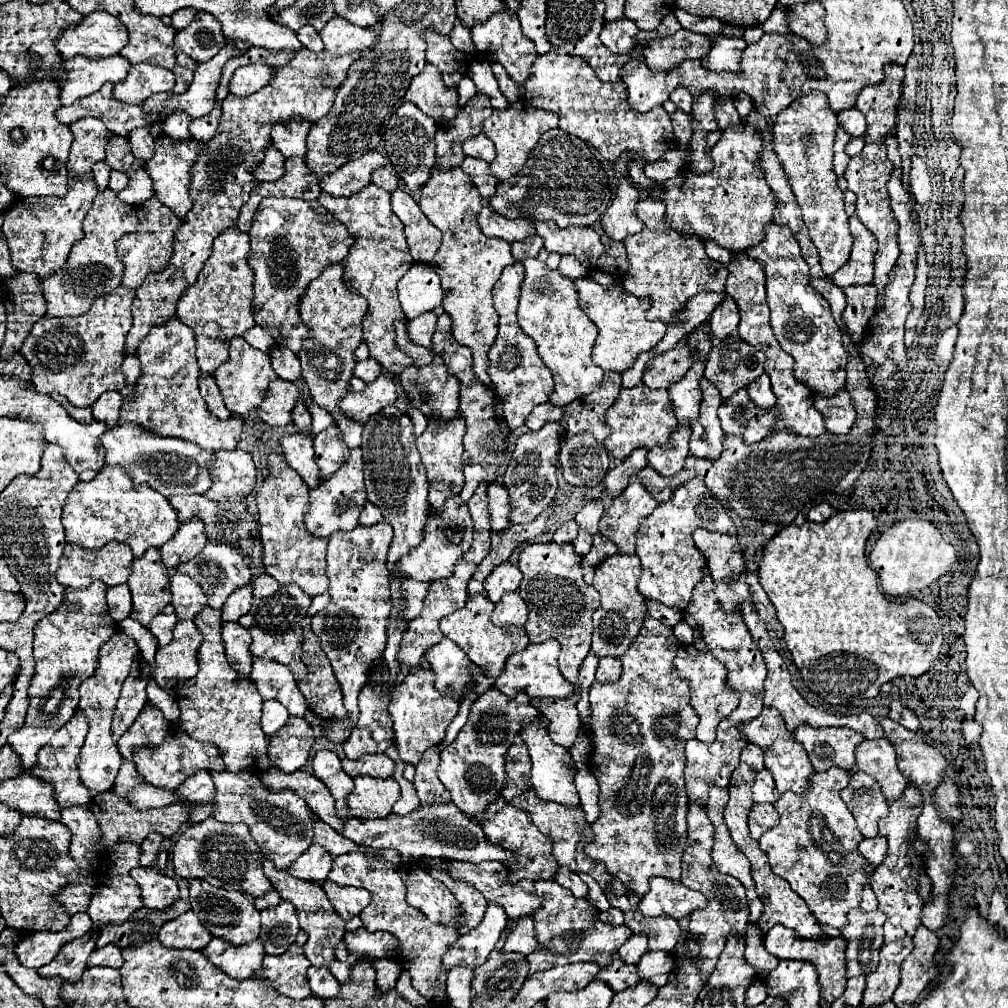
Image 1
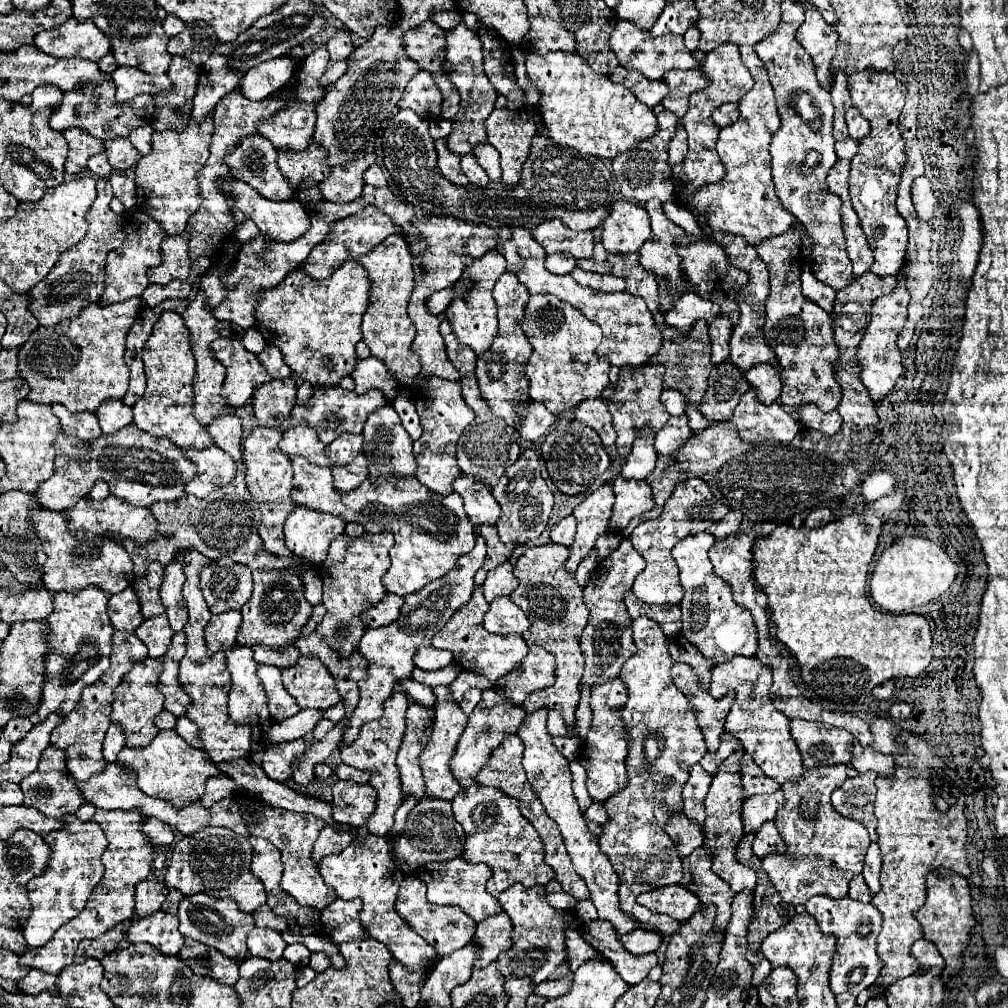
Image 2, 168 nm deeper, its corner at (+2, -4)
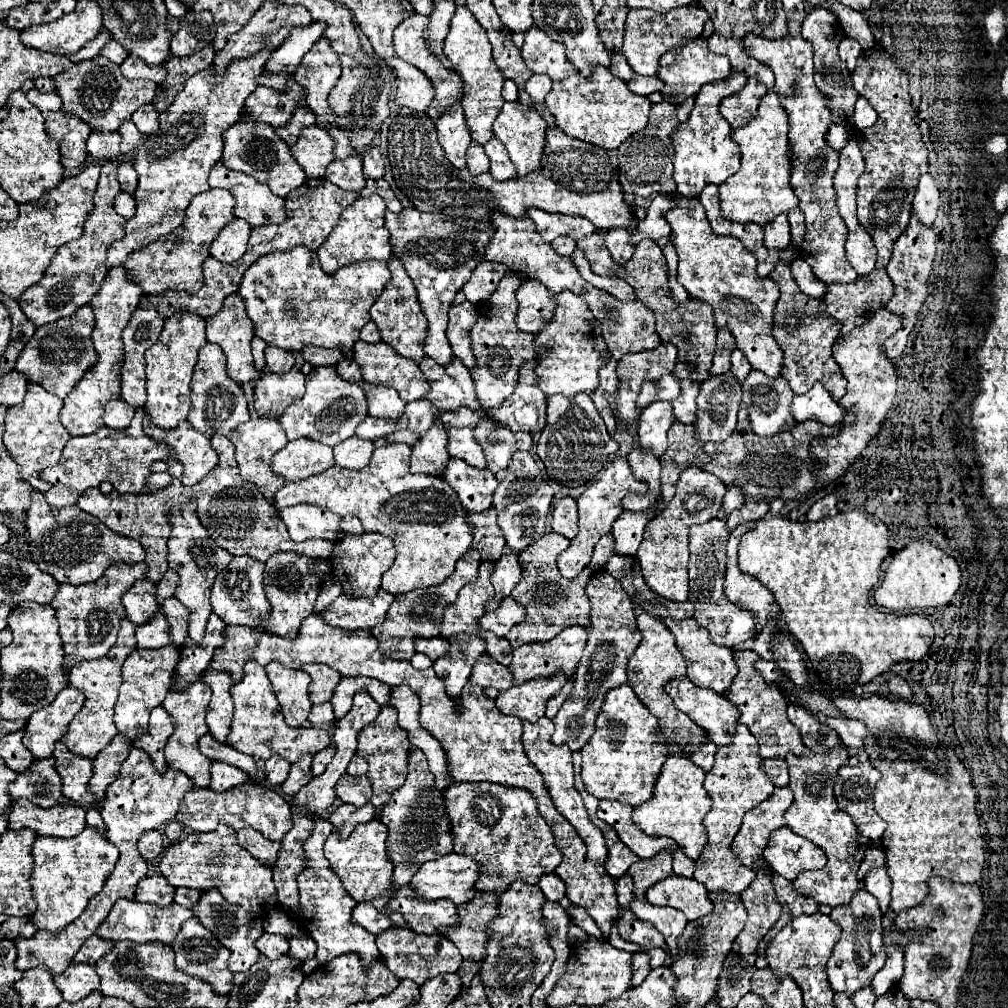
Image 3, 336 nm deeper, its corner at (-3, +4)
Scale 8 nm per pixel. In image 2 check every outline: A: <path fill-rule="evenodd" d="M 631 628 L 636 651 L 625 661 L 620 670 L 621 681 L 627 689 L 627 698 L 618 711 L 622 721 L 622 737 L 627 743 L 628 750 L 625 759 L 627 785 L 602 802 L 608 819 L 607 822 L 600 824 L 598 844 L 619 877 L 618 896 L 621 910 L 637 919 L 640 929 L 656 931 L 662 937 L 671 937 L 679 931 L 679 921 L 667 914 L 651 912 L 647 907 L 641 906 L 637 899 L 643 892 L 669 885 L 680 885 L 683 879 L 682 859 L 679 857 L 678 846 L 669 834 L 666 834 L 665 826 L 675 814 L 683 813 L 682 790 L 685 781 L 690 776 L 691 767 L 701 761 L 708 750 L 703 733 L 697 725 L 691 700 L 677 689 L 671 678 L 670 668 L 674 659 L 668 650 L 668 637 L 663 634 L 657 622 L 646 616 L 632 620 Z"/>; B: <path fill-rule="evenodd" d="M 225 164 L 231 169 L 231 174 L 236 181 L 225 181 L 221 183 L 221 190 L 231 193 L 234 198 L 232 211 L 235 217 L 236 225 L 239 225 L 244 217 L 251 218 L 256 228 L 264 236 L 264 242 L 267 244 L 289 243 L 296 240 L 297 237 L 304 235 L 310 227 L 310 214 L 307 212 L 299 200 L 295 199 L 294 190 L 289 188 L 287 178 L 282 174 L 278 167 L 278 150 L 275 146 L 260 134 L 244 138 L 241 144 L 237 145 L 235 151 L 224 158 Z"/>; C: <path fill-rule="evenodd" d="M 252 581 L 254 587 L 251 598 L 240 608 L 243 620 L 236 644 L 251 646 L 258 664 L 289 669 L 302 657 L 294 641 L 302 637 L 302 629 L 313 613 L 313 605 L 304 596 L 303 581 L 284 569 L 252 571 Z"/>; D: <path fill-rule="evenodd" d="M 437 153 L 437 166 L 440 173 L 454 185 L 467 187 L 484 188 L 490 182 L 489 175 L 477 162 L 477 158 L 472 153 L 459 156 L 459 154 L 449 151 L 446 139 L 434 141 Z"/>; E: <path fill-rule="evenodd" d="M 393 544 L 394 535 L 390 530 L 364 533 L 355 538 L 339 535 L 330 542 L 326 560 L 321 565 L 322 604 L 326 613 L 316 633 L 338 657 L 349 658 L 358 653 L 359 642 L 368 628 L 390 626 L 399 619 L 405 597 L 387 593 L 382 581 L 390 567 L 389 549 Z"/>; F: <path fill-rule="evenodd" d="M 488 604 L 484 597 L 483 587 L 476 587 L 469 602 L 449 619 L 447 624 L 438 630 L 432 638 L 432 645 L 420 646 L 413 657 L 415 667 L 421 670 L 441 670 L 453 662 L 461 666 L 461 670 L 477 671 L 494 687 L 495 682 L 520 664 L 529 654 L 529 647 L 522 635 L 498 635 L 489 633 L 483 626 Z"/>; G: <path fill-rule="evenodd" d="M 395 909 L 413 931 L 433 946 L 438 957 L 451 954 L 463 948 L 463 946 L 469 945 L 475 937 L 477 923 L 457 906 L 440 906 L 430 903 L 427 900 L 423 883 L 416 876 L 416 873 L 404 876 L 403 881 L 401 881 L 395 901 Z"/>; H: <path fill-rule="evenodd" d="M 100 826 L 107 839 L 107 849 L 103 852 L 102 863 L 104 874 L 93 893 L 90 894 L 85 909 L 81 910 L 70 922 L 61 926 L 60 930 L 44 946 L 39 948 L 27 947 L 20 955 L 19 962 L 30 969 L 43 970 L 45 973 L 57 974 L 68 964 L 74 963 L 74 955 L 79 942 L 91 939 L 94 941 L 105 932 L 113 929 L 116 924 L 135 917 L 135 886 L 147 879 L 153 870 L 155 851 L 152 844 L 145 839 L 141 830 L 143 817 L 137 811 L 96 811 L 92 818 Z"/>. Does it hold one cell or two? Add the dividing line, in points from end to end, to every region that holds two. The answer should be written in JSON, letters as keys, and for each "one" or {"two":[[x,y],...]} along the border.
{"A":"one","B":{"two":[[236,180],[244,181],[269,199],[285,200],[294,198]]},"C":"one","D":{"two":[[462,156],[459,160],[459,165],[470,184]]},"E":{"two":[[386,592],[383,598],[369,607],[360,616],[369,627]]},"F":{"two":[[431,645],[448,649],[452,653],[454,661]]},"G":"one","H":"one"}

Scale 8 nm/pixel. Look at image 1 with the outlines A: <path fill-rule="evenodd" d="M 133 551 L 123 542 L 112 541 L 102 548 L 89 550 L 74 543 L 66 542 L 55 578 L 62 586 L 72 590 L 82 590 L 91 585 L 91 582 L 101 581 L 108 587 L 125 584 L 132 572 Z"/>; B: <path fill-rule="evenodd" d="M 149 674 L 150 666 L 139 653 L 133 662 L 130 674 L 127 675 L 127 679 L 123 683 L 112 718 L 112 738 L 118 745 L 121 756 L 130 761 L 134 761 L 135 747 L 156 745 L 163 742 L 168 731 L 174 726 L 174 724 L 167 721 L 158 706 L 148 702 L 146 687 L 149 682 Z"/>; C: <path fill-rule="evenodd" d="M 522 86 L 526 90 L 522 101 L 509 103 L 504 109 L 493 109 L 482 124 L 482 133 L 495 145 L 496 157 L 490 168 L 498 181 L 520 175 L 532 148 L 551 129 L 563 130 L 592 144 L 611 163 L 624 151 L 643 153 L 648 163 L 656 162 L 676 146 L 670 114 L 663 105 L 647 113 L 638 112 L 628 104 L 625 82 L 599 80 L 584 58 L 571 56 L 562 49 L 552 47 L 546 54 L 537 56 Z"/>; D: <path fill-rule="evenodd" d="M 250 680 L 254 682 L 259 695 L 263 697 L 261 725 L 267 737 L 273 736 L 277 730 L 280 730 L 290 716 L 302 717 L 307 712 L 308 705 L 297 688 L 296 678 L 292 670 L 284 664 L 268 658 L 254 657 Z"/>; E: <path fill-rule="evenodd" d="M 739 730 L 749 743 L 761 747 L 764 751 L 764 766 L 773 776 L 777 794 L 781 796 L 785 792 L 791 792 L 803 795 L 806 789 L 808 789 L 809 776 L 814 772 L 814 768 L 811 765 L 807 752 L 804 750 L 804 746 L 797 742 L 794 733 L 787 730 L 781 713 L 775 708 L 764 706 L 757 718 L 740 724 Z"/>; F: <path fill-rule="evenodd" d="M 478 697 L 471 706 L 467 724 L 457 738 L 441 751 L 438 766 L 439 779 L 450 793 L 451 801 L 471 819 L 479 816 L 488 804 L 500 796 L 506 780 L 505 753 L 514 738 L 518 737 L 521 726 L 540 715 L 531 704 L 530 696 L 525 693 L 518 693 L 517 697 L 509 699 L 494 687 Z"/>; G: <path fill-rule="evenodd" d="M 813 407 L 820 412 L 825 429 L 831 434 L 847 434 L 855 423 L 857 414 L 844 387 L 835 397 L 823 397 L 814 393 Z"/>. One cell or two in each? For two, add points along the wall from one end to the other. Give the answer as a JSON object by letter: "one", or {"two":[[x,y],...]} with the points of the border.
{"A":"one","B":{"two":[[147,700],[132,722],[117,743]]},"C":{"two":[[522,100],[534,107],[554,112],[557,115],[558,128]]},"D":{"two":[[264,701],[266,699],[277,700],[285,708],[289,716]]},"E":"one","F":"one","G":"one"}

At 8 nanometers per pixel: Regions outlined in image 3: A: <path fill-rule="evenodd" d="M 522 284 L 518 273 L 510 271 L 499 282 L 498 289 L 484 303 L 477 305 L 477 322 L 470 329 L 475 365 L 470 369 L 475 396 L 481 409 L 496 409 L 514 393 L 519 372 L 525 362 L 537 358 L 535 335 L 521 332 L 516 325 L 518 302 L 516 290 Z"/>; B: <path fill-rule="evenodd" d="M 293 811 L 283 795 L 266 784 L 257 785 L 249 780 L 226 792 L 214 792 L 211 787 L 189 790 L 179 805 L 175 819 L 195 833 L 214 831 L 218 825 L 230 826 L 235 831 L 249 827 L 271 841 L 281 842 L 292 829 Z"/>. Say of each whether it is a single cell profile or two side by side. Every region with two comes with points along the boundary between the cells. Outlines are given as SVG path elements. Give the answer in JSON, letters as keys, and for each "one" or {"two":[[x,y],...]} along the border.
{"A":"one","B":"one"}

